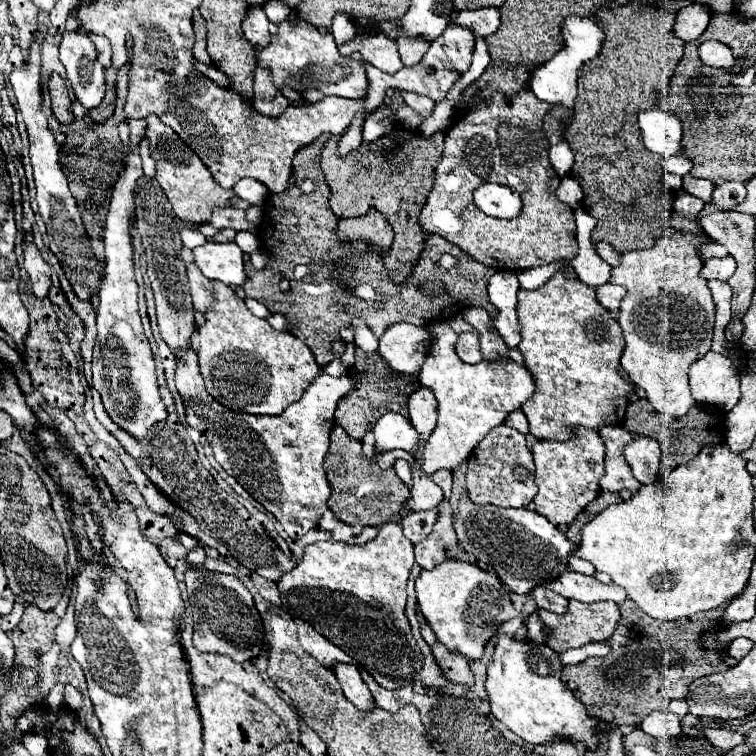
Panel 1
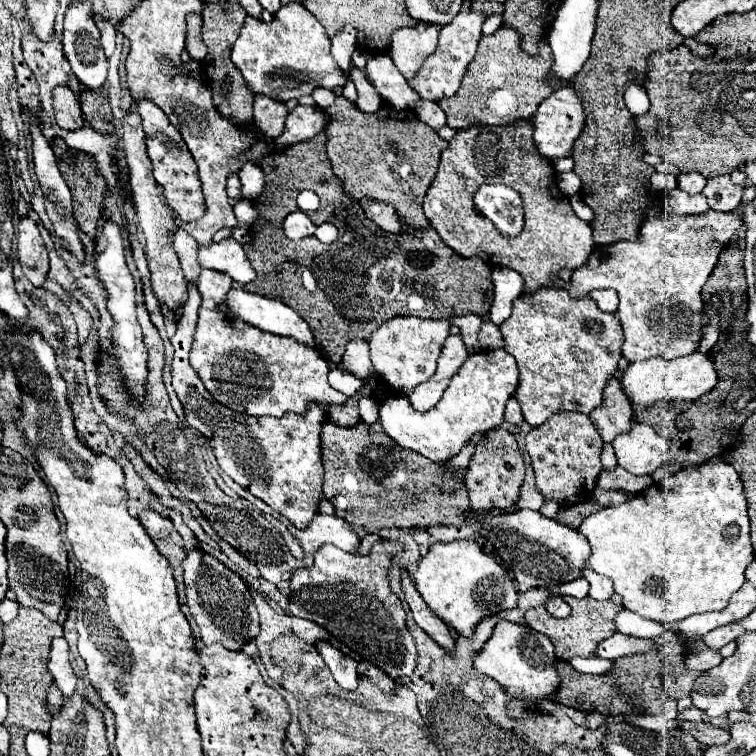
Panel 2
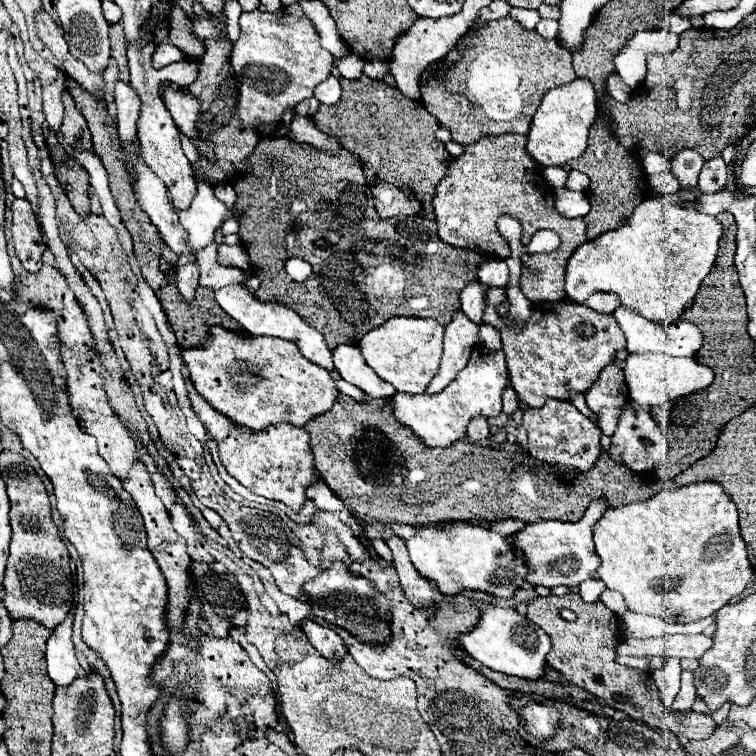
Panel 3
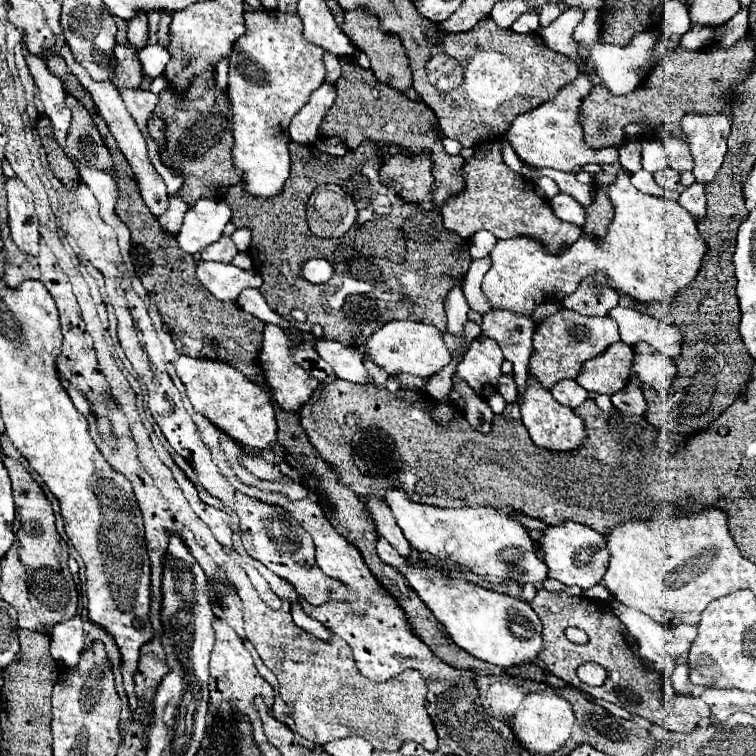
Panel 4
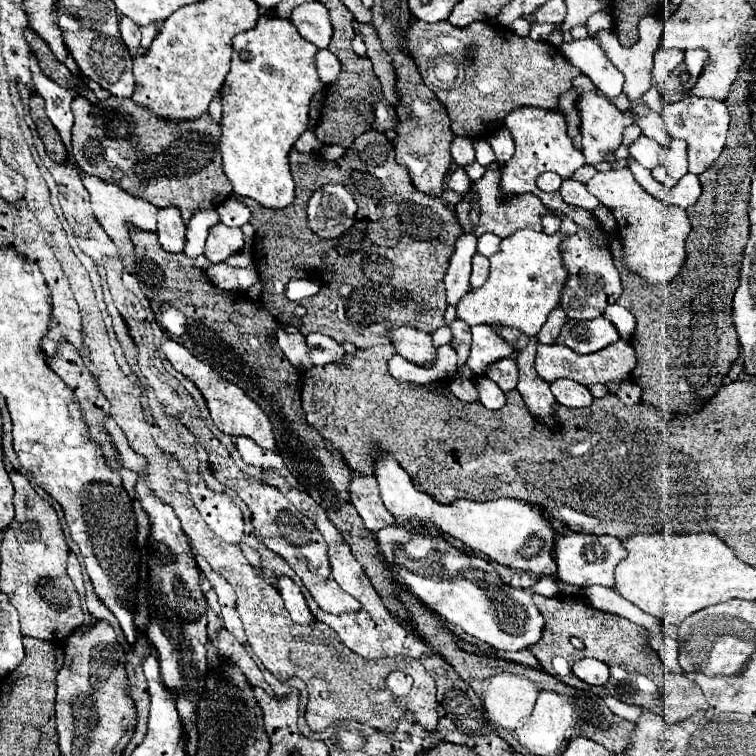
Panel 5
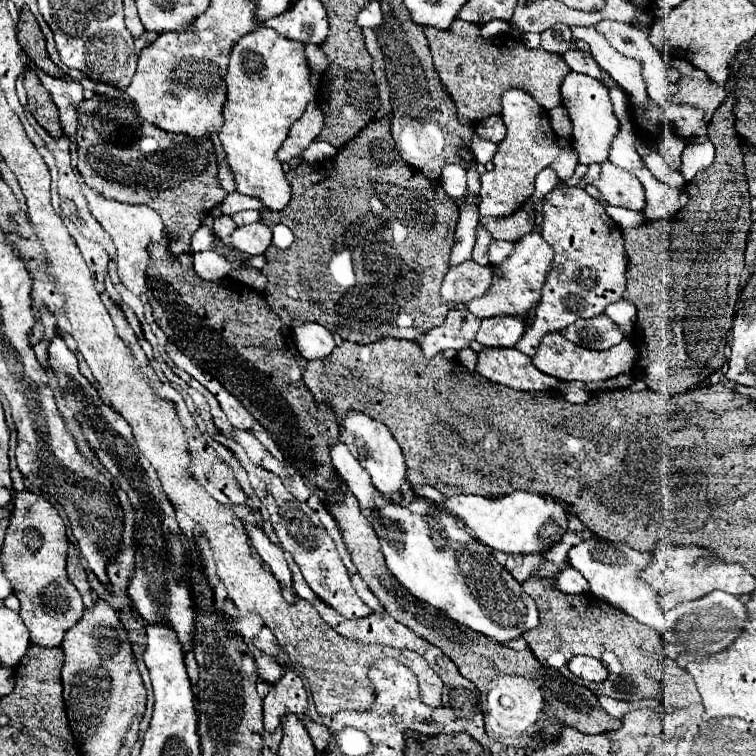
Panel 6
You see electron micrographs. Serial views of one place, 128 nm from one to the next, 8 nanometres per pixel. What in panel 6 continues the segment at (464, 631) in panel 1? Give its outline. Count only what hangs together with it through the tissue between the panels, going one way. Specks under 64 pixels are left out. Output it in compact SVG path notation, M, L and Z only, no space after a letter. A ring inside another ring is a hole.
M348 410L346 416L340 420L340 440L348 446L352 456L366 468L376 488L384 488L384 492L394 492L394 500L400 494L408 494L408 492L418 494L418 490L406 484L406 464L404 464L402 450L396 444L392 432L384 428L384 424L380 424L378 420L372 420L364 412ZM420 486L420 496L428 498L440 508L450 510L460 516L472 536L482 544L508 554L534 554L546 552L560 542L560 536L568 530L568 510L550 496L540 496L528 490L516 490L502 498L484 498L484 496L456 496L444 498L440 492L428 486Z

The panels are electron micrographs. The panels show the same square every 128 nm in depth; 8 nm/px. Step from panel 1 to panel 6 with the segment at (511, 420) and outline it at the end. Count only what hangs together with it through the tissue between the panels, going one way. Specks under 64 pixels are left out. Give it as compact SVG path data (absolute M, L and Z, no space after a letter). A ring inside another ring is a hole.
M482 348L476 372L514 390L552 390L562 384L562 380L540 372L530 356L524 356L516 348Z

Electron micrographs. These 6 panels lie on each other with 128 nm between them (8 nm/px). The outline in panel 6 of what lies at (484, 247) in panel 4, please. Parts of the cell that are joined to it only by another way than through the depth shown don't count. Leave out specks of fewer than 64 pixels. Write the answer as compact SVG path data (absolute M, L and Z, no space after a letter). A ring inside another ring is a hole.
M492 240L490 248L488 248L490 266L498 266L500 262L504 262L512 254L512 248L514 248L514 242L510 242L510 240Z

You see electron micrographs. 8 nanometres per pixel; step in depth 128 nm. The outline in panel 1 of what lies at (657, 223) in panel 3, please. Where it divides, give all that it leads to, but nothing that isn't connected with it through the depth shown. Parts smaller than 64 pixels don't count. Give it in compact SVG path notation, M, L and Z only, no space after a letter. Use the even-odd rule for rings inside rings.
M676 230L670 236L662 236L656 244L648 250L632 250L620 254L620 264L612 266L612 276L608 282L620 284L626 288L624 302L630 300L632 304L632 320L618 320L626 348L622 352L622 368L630 374L630 378L646 392L648 402L666 416L684 416L688 408L694 404L694 398L688 388L688 366L704 356L712 344L712 330L714 330L714 304L706 280L702 278L702 252L700 244L706 236L694 232Z

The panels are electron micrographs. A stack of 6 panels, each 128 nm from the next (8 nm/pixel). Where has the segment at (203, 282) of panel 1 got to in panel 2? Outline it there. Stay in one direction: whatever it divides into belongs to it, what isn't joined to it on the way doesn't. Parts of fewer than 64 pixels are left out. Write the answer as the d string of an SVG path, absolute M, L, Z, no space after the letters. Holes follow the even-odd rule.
M176 228L176 232L172 232L172 242L174 242L174 250L176 250L178 258L180 258L186 280L188 282L198 282L200 264L196 260L196 256L198 256L196 240L184 228Z

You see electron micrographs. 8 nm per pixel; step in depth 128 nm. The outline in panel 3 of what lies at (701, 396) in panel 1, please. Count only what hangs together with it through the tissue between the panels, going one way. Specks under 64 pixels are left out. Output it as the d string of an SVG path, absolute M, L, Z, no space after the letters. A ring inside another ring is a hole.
M630 354L624 362L624 378L628 384L630 398L634 402L638 400L640 406L650 408L710 386L714 374L710 368L698 364L694 358L674 358L664 354Z

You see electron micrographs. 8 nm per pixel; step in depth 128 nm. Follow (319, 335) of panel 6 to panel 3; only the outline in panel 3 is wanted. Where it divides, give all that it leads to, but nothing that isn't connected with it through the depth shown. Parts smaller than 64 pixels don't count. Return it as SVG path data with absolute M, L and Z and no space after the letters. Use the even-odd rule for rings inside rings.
M354 344L336 346L332 350L332 358L334 358L334 368L340 372L340 376L346 382L364 390L368 396L384 398L384 396L392 396L396 392L392 388L392 384L380 380L378 374L366 364L358 346L354 346Z

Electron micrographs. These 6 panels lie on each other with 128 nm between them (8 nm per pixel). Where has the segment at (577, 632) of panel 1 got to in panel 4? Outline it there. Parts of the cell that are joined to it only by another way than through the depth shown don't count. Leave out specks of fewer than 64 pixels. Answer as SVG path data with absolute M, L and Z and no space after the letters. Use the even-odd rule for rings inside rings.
M542 588L542 590L538 590L538 594L534 596L534 600L530 604L544 626L544 648L542 648L538 660L546 666L546 670L550 670L558 678L562 678L566 684L570 684L586 694L592 694L592 698L602 698L616 706L622 706L628 712L634 712L634 714L646 718L648 722L662 724L666 730L674 730L674 732L692 732L702 716L710 716L708 704L694 694L678 694L676 692L674 698L668 702L662 698L662 676L658 674L658 670L654 670L652 662L642 660L642 656L638 654L638 648L632 646L632 640L626 634L624 624L612 612L608 602L588 600L582 596L570 598L564 594L552 594ZM568 626L576 626L576 628L584 630L588 634L588 644L578 646L578 644L568 642L568 638L564 636ZM582 662L596 662L606 668L608 678L602 688L588 688L588 684L578 680L576 668Z

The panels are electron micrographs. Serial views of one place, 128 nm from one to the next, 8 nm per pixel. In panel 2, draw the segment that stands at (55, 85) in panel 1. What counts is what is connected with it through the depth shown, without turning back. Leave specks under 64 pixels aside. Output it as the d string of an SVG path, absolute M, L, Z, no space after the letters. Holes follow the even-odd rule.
M58 86L54 90L54 114L56 124L64 130L78 130L84 126L80 102L68 86Z

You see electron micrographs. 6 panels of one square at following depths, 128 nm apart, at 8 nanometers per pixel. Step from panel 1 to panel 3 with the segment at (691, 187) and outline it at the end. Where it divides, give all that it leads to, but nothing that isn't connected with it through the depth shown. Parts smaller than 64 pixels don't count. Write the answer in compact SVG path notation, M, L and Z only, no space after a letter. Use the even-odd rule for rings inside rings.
M690 148L676 152L676 156L672 158L672 172L680 180L682 188L698 184L698 174L700 174L702 164L704 164L704 158L700 154L692 152Z

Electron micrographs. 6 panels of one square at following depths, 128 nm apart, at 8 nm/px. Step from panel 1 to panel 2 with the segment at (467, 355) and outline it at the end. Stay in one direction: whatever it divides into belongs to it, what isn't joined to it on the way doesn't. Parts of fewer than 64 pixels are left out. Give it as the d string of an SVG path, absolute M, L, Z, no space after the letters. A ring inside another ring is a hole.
M466 314L466 316L456 316L456 318L452 318L450 320L452 322L452 326L458 326L460 328L460 334L462 334L462 338L464 338L464 342L466 342L466 346L468 346L468 352L470 354L474 354L474 352L478 352L478 340L476 340L476 334L478 334L478 330L480 330L480 326L482 326L482 318L480 318L480 314Z

